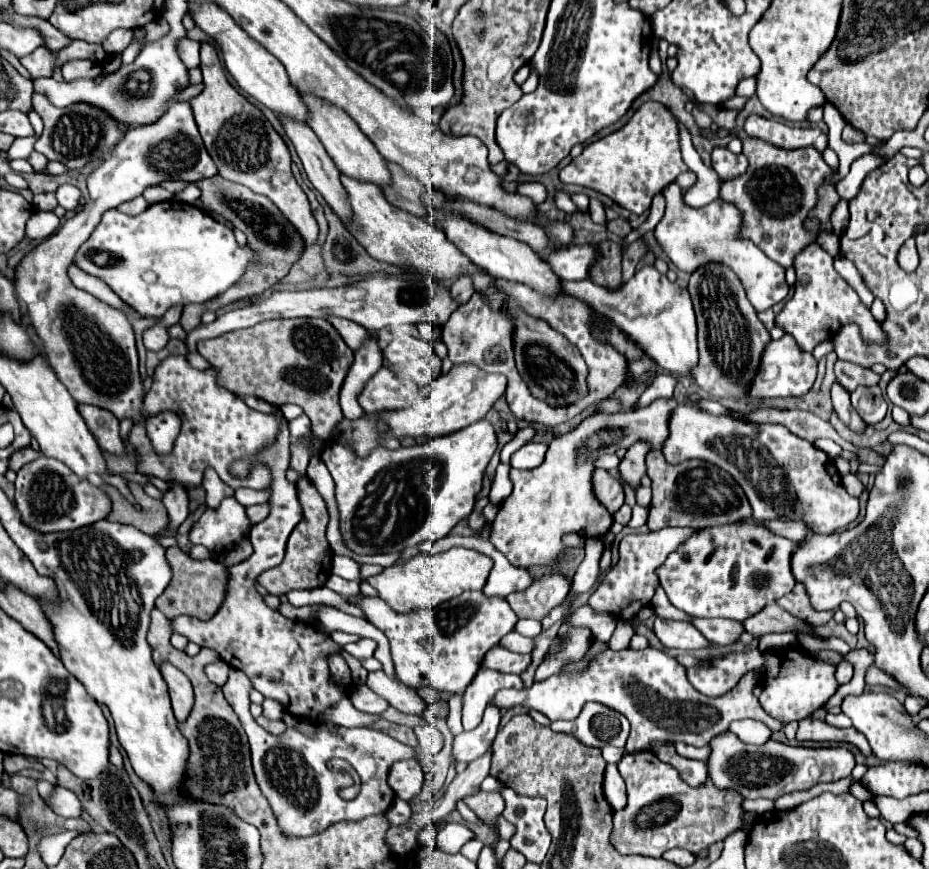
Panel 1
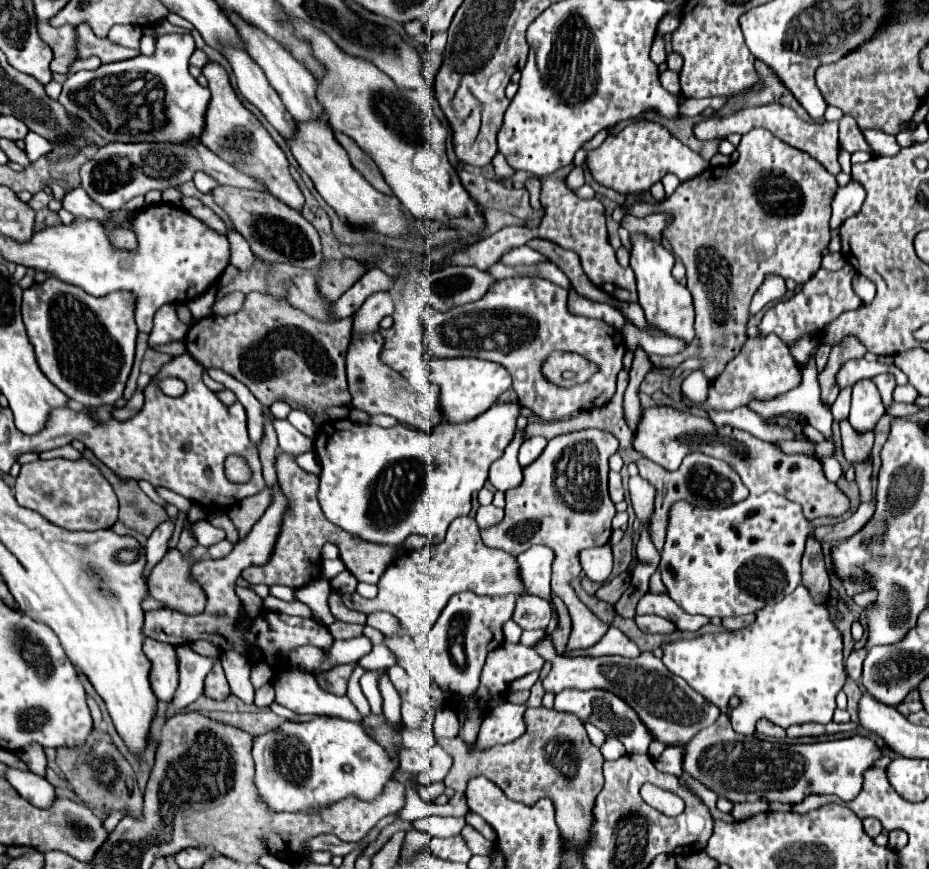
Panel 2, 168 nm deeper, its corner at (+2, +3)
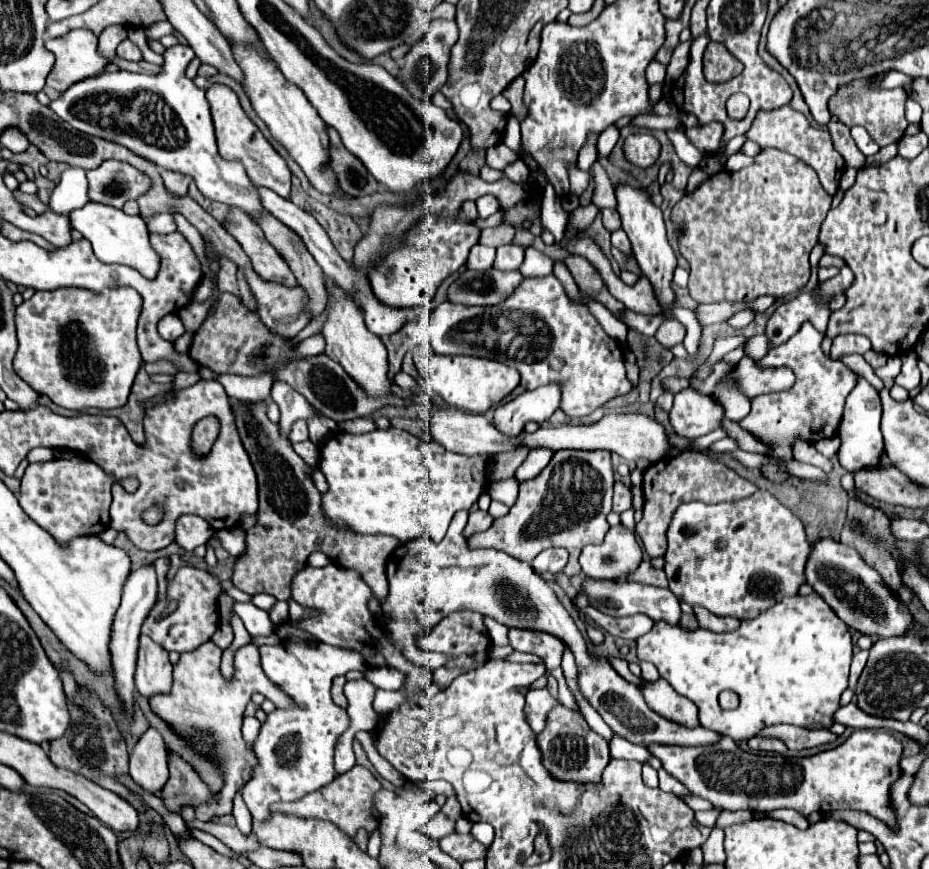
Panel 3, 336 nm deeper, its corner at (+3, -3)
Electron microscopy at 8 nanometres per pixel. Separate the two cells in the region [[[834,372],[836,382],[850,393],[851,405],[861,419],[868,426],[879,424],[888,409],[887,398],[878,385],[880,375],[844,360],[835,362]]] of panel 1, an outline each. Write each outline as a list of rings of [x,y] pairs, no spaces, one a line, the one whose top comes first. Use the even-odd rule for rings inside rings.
[[[838,360],[835,362],[834,372],[836,382],[840,383],[843,389],[852,393],[856,387],[861,385],[878,385],[880,375],[870,368],[865,368],[856,363]]]
[[[879,385],[856,387],[850,393],[850,401],[855,412],[868,426],[879,424],[887,413],[887,398]]]

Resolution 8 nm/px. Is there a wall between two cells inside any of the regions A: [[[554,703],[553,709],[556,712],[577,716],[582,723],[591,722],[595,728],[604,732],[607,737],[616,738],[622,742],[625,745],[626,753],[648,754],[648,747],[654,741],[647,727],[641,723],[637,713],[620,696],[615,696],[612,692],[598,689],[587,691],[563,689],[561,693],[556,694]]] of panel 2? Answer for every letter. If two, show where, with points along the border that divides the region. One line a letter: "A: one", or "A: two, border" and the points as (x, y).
A: one

